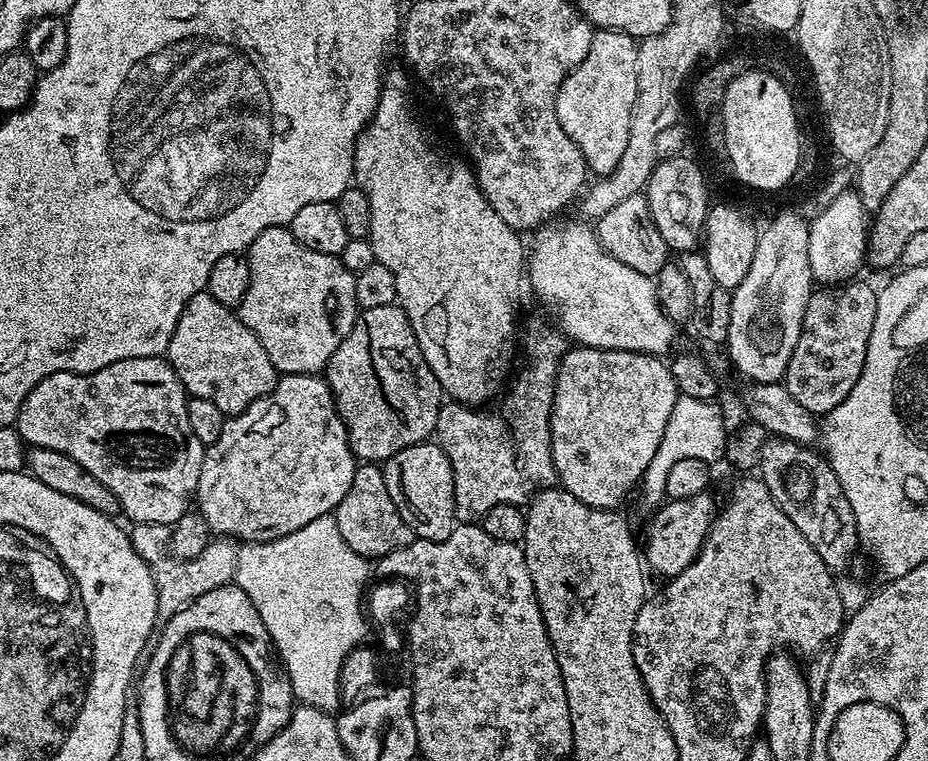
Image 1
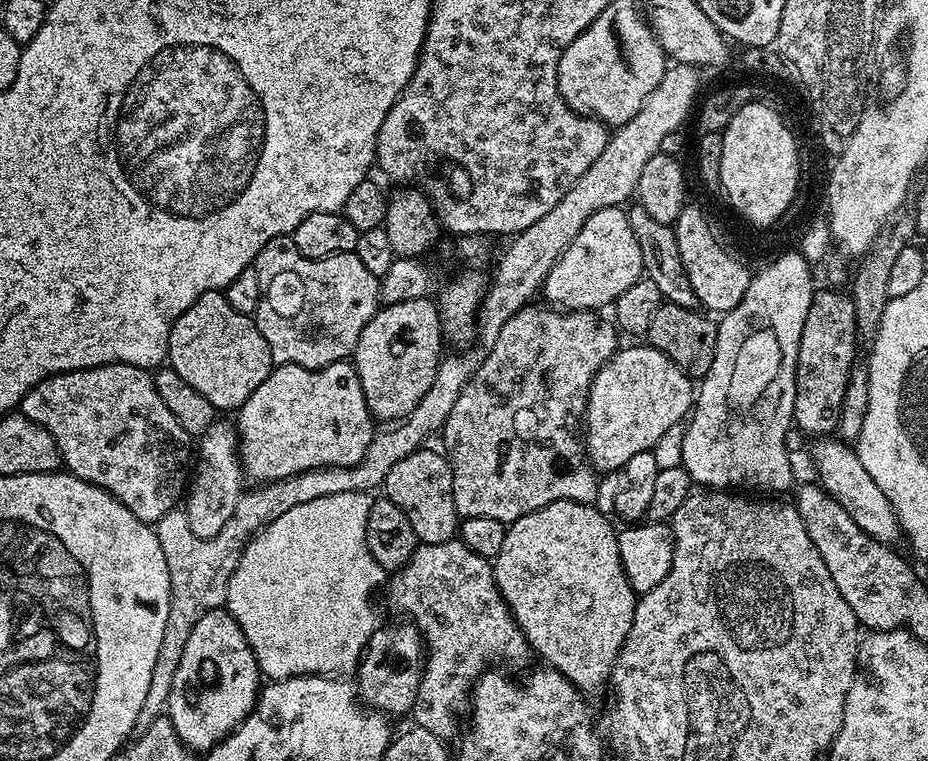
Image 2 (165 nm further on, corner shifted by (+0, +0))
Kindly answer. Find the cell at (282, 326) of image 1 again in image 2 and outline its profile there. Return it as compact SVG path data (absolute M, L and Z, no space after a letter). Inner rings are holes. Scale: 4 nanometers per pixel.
M291 235L279 236L262 246L254 267L262 285L262 298L254 319L262 338L266 338L266 346L270 346L273 365L325 368L339 360L348 360L355 353L362 330L366 330L366 322L370 322L377 308L381 307L380 277L370 274L355 252L315 260L299 252Z

